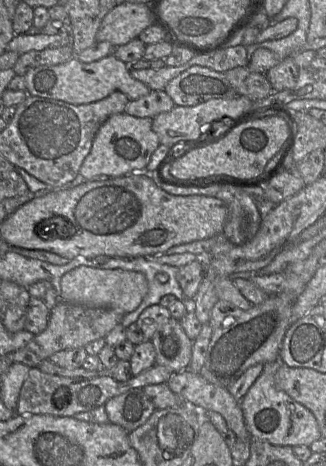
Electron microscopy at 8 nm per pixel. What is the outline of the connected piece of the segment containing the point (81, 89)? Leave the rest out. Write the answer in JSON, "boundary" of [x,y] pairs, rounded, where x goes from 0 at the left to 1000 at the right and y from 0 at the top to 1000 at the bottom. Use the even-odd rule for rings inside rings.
{"boundary":[[[347,116],[279,135],[258,135],[224,122],[190,137],[98,146],[71,165],[86,204],[187,215],[224,225],[285,221],[356,195],[380,200],[402,217],[463,195],[454,185],[402,163],[396,139]]]}

